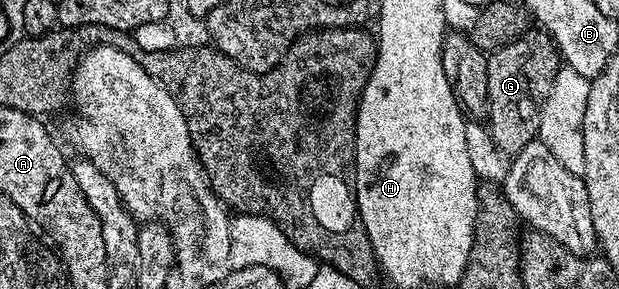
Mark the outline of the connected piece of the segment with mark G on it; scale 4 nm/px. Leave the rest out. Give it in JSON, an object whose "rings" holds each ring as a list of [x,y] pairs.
{"rings":[[[539,33],[523,34],[510,44],[493,51],[488,57],[486,125],[496,146],[509,156],[515,156],[522,147],[537,137],[540,120],[536,93],[539,90],[540,93],[547,91],[556,71],[562,66],[555,42],[547,33]]]}

